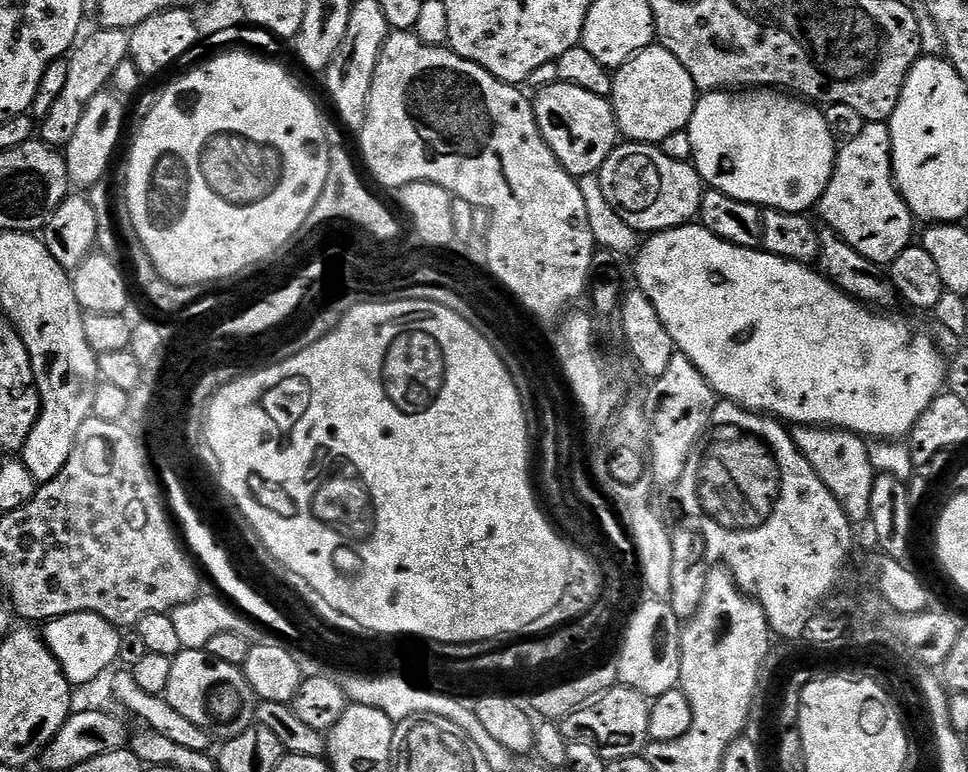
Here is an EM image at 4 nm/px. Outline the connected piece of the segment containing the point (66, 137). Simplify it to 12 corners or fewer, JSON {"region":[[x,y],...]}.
{"region":[[100,28],[67,57],[70,71],[39,139],[57,150],[74,139],[90,98],[129,59],[129,33]]}

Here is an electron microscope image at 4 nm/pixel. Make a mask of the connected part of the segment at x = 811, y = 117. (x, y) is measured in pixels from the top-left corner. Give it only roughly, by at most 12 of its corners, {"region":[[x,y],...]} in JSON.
{"region":[[703,93],[686,129],[709,189],[807,213],[838,140],[807,99]]}

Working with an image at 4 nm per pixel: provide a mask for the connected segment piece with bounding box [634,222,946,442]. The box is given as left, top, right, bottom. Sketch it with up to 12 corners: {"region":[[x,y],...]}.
{"region":[[699,222],[635,253],[717,397],[896,442],[933,333]]}

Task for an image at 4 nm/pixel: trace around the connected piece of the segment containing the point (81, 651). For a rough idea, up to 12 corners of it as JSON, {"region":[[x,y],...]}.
{"region":[[98,614],[47,621],[42,639],[73,686],[120,656],[121,629]]}

